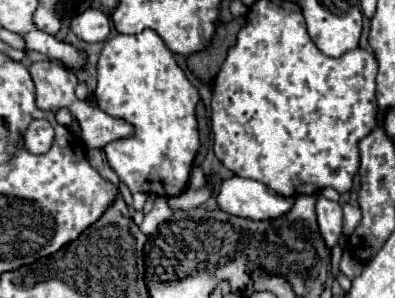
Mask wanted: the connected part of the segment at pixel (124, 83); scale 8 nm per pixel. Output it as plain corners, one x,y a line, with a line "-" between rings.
154,30
116,34
104,44
98,60
98,108
134,126
134,134
108,142
102,150
110,168
130,192
176,196
186,190
188,172
198,152
198,90
188,82
172,52

